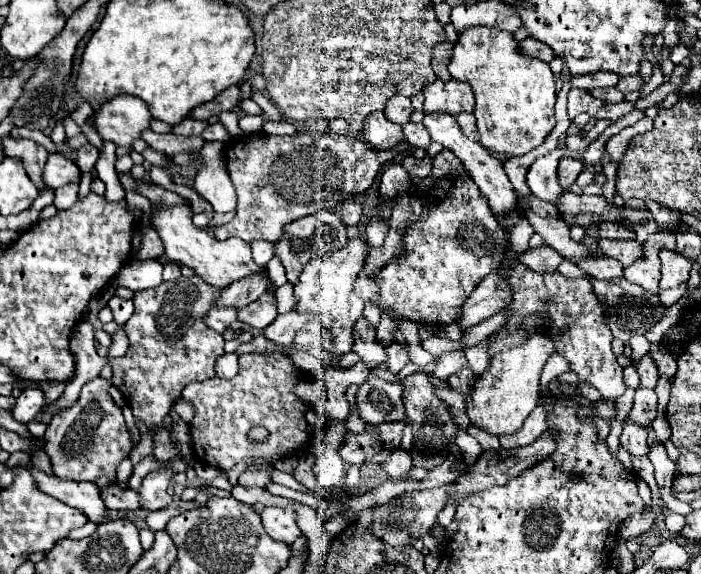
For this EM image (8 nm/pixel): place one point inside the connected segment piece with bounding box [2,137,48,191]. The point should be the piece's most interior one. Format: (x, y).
(34, 156)

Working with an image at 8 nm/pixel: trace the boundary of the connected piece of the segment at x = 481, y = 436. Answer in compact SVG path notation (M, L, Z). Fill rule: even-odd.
M468 427L468 433L474 433L474 437L480 441L480 445L482 445L484 449L496 449L498 443L500 443L496 437L490 437L488 433L484 433L484 431L476 429L476 427Z

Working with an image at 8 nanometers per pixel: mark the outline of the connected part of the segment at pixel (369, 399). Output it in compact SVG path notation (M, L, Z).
M370 374L366 383L359 386L356 399L364 421L380 425L404 419L402 387L398 383L390 383Z

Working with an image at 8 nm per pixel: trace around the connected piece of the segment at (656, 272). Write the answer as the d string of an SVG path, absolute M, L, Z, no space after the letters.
M658 231L658 233L652 233L648 237L648 241L642 245L642 259L634 261L630 267L624 269L624 277L630 281L630 283L636 283L640 287L644 287L646 291L650 293L656 293L658 291L658 281L660 281L660 259L658 259L658 251L666 247L666 249L676 249L676 237L672 231Z

